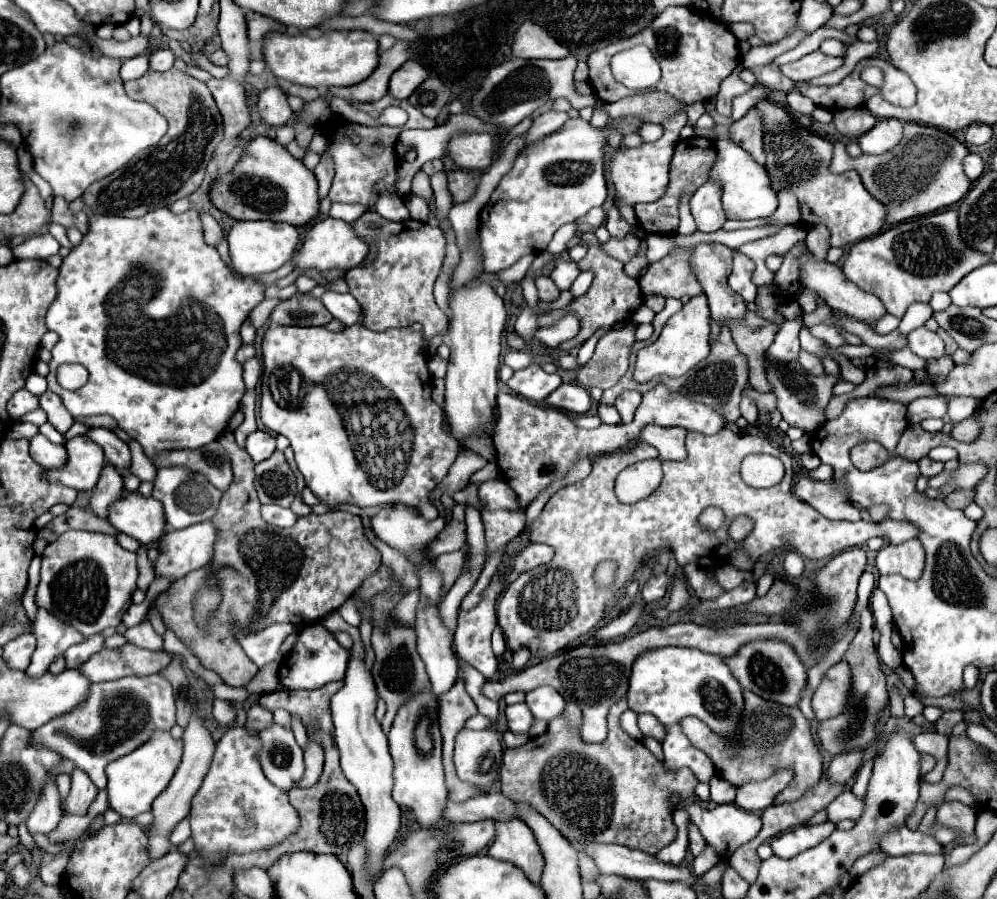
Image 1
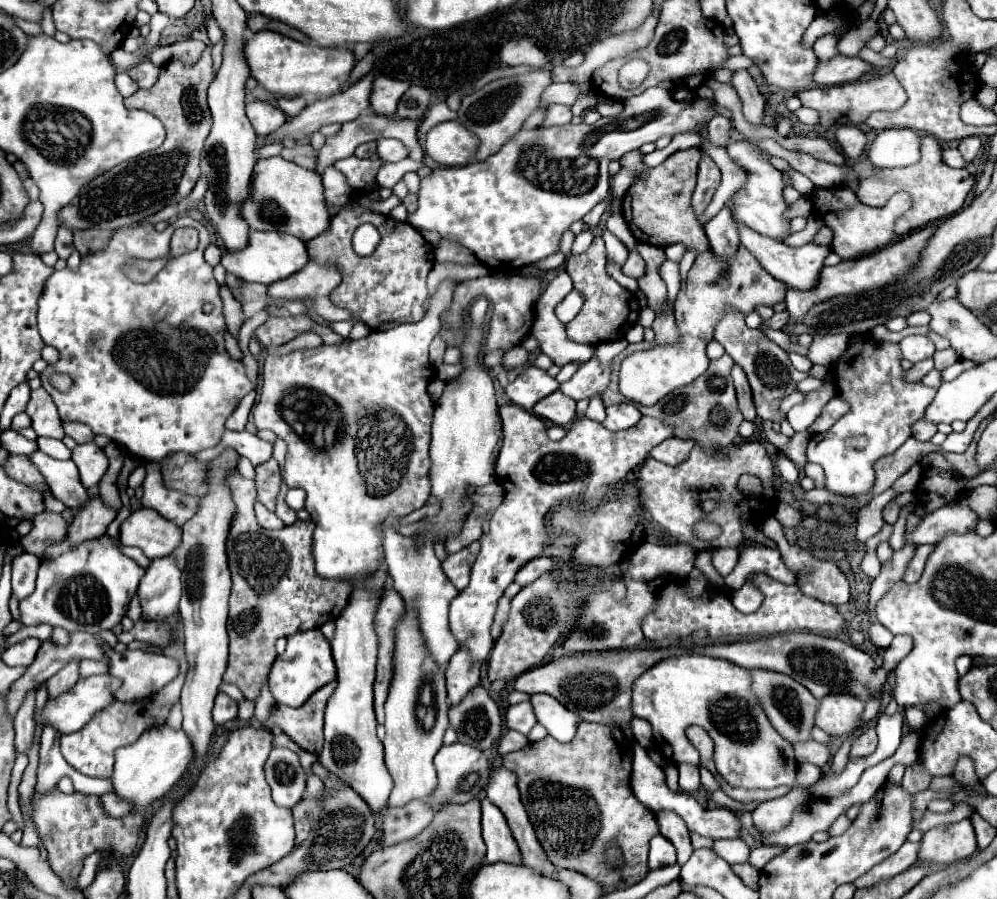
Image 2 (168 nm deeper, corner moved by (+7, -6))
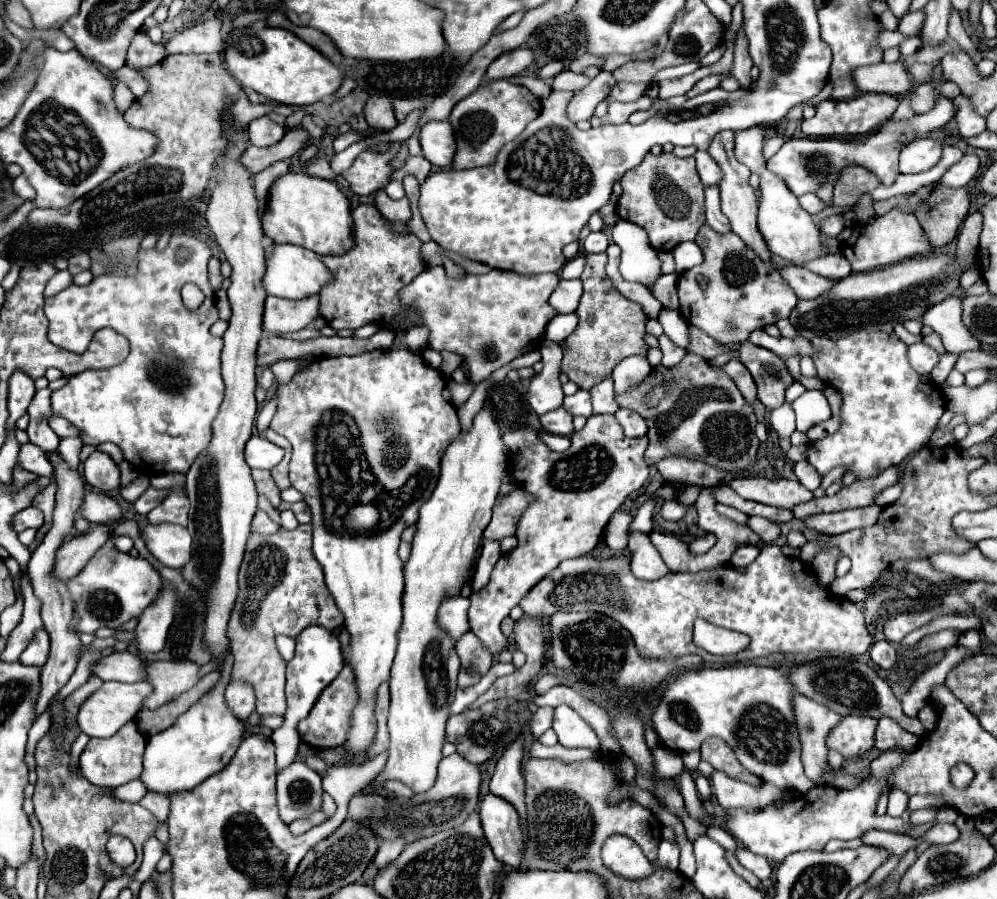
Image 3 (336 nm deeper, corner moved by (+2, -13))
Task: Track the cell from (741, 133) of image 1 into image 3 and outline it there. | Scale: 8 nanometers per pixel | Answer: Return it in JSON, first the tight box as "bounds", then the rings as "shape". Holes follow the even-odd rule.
{"bounds":[732,26,752,88],"shape":[[[744,26],[738,30],[736,36],[736,48],[734,48],[734,66],[732,66],[732,74],[734,78],[738,78],[742,88],[750,86],[750,68],[752,68],[752,58],[748,54],[748,40],[744,34]]]}

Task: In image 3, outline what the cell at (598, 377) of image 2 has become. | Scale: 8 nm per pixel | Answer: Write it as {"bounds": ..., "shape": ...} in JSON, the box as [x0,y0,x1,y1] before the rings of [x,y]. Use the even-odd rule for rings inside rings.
{"bounds":[562,390,592,418],"shape":[[[578,390],[574,396],[566,396],[562,404],[572,416],[584,416],[588,418],[592,414],[592,404],[590,404],[590,392],[588,390]]]}

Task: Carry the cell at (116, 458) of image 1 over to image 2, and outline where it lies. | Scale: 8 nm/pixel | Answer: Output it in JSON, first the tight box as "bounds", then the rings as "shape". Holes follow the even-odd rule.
{"bounds":[63,421,95,443],"shape":[[[65,421],[65,423],[63,423],[63,429],[65,429],[65,433],[67,433],[69,437],[73,437],[77,443],[89,443],[89,441],[93,441],[93,437],[95,437],[95,433],[93,433],[87,425],[81,425],[81,423],[69,423],[69,421]]]}

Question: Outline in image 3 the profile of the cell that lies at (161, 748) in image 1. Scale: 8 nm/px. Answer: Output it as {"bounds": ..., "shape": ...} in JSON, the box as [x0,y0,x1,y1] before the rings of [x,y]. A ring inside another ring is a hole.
{"bounds":[140,650,244,794],"shape":[[[230,650],[223,663],[220,682],[212,692],[202,696],[192,708],[188,708],[170,728],[148,738],[144,752],[144,772],[140,780],[148,790],[170,794],[180,790],[192,790],[208,776],[220,772],[236,754],[244,738],[244,722],[238,720],[226,706],[224,692],[230,682],[234,658]]]}

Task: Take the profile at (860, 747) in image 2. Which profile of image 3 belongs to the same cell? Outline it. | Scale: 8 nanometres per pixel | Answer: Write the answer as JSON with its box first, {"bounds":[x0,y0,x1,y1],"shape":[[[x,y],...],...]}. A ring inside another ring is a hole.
{"bounds":[876,718,920,752],"shape":[[[880,718],[878,722],[878,730],[876,730],[876,748],[880,752],[888,752],[888,750],[904,750],[904,752],[912,752],[918,746],[920,738],[902,730],[894,720],[890,718]]]}

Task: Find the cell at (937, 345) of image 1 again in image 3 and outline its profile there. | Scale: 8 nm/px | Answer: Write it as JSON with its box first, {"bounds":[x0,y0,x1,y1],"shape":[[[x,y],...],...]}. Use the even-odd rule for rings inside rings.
{"bounds":[908,342,940,374],"shape":[[[924,342],[908,346],[908,362],[918,374],[930,374],[932,368],[938,364],[938,360],[940,360],[938,352],[926,346]]]}

